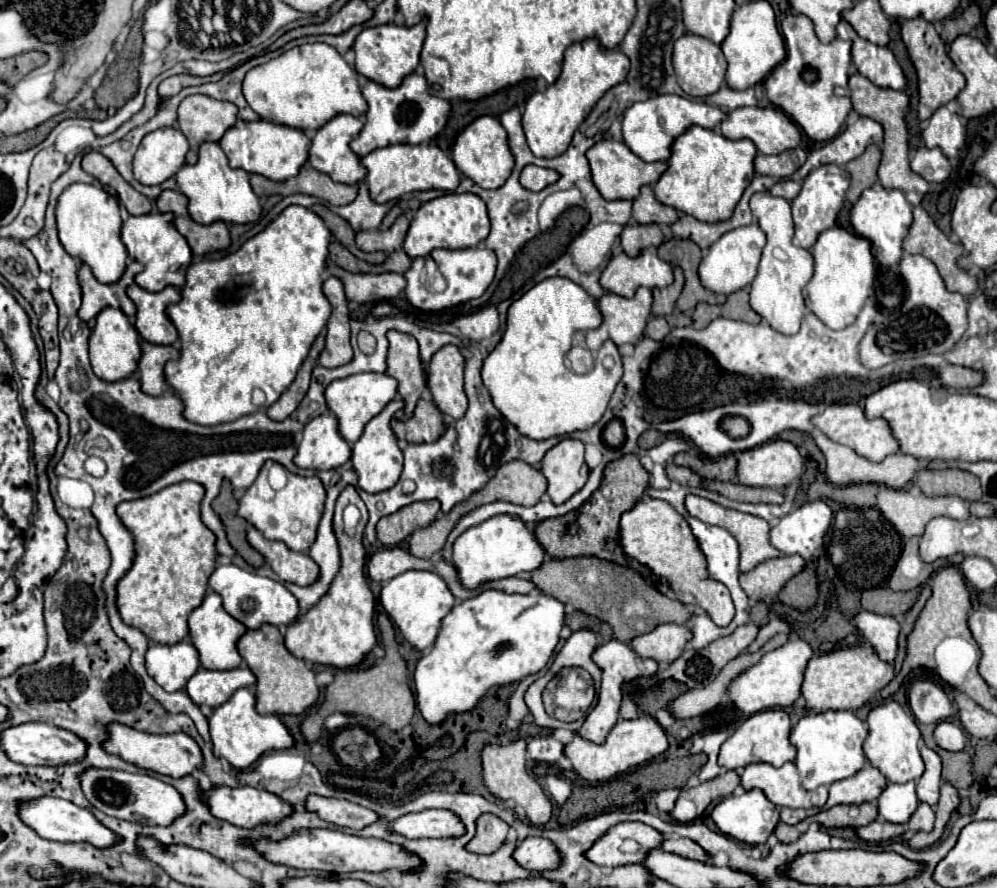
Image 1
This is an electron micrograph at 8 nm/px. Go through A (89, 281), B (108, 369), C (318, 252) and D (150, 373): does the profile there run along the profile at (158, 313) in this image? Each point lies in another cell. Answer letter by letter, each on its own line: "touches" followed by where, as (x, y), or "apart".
A: touches (133, 304)
B: touches (138, 333)
C: touches (169, 317)
D: touches (157, 344)

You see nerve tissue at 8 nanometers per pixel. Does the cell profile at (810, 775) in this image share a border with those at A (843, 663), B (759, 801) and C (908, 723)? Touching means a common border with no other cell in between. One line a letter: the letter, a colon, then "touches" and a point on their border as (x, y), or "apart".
A: touches (831, 710)
B: apart
C: touches (863, 743)

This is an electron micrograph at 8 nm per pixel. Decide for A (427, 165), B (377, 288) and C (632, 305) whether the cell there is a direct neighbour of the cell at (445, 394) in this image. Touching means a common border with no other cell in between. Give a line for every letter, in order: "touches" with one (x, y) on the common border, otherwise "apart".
A: apart
B: apart
C: apart

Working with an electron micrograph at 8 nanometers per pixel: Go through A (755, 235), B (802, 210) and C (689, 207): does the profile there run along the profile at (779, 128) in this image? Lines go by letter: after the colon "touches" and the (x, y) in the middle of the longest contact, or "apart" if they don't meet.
A: apart
B: apart
C: touches (739, 139)

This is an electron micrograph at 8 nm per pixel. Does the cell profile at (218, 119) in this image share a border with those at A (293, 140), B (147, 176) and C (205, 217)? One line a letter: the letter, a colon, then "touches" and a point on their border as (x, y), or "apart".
A: touches (227, 129)
B: touches (185, 138)
C: touches (198, 151)

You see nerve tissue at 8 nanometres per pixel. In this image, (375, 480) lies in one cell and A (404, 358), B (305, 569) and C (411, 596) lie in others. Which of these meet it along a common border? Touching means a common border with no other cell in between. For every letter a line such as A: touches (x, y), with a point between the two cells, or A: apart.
A: touches (399, 409)
B: apart
C: apart

